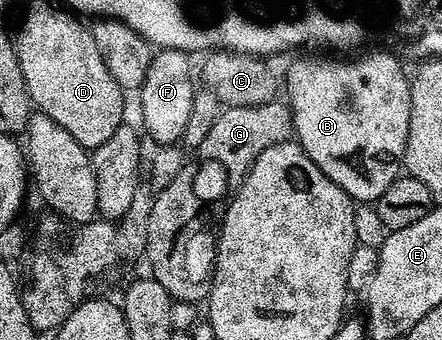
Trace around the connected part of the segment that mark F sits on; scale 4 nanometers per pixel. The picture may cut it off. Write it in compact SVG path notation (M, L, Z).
M159 49L148 64L148 76L140 87L142 122L158 144L178 144L192 113L192 96L196 89L196 74L190 71L191 55L182 50Z

